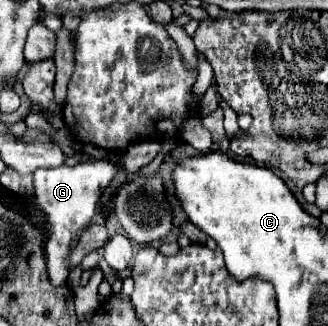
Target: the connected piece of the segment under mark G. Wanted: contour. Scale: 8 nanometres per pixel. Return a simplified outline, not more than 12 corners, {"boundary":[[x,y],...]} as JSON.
{"boundary":[[112,161],[34,173],[46,213],[48,277],[68,279],[72,241],[90,225]]}

